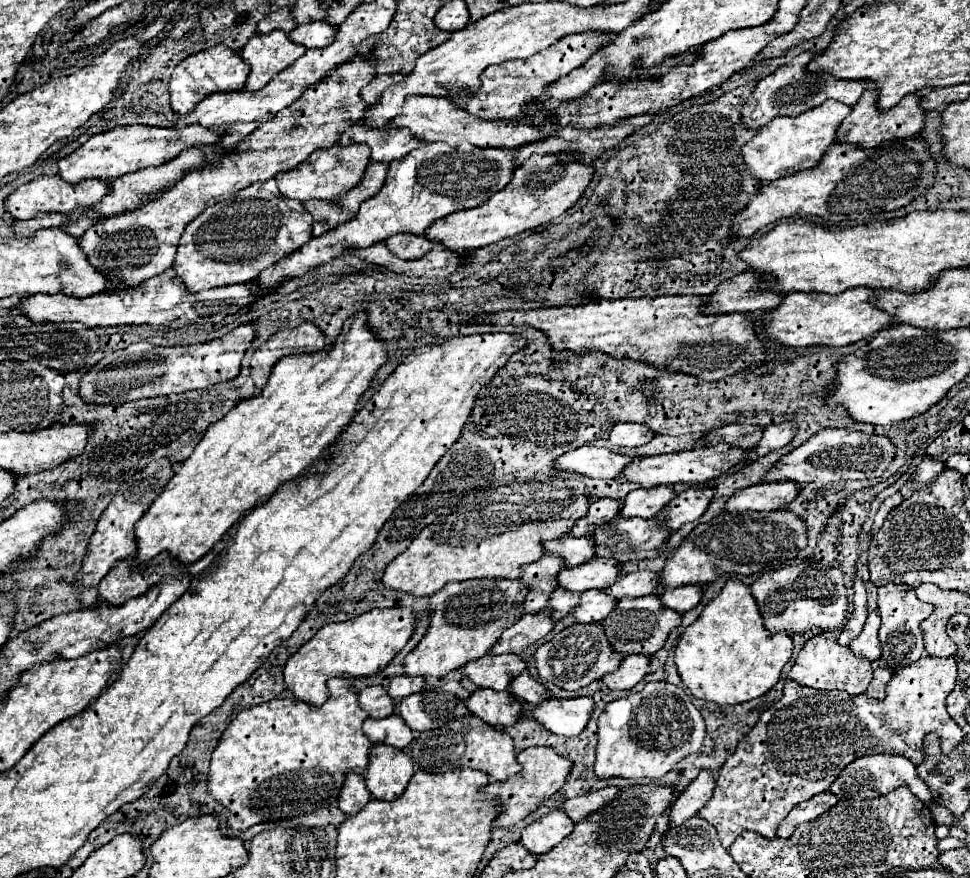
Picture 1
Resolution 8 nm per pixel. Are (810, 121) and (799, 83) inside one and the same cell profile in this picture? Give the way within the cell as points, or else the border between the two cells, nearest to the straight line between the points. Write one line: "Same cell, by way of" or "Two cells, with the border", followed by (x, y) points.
Two cells, with the border (756, 131), (772, 122), (775, 118), (781, 116), (800, 116), (817, 106), (821, 106), (827, 100), (838, 100), (852, 107)

